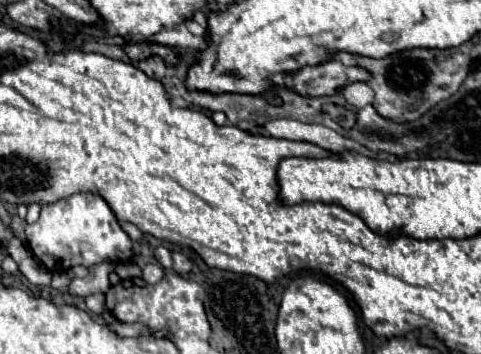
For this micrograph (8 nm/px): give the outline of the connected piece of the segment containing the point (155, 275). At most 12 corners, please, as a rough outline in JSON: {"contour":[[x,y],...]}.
{"contour":[[159,263],[143,269],[147,283],[159,283],[165,271]]}

